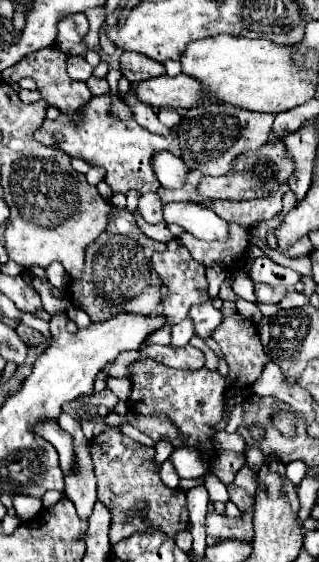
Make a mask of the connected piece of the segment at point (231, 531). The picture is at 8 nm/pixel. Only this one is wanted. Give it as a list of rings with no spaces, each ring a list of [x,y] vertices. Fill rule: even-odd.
[[[249,508],[247,512],[243,512],[239,518],[221,518],[221,514],[217,512],[209,512],[207,514],[207,534],[213,538],[221,538],[221,540],[245,540],[251,542],[253,540],[253,508]]]

